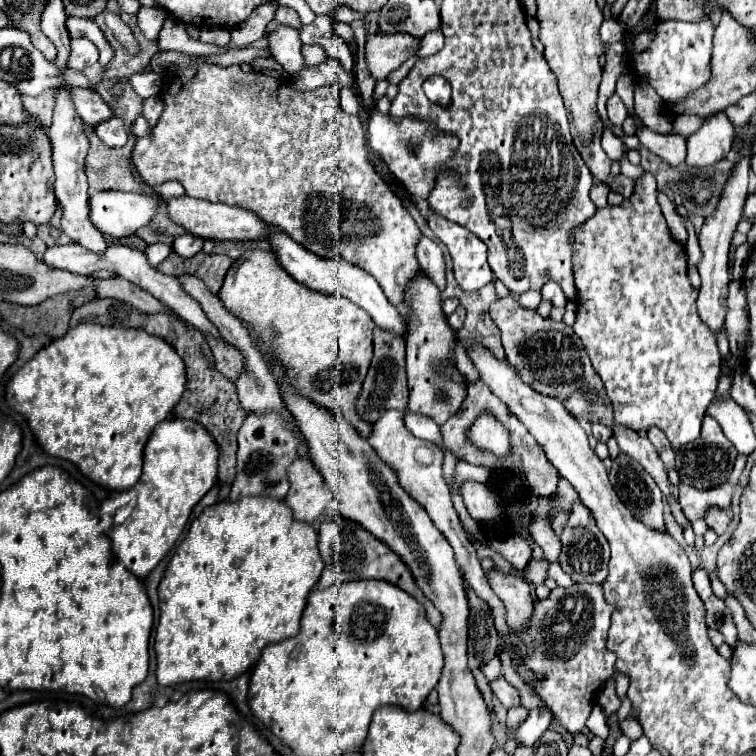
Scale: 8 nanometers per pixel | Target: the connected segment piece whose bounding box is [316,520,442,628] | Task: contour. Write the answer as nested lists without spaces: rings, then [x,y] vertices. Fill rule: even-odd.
[[[338,520],[338,536],[336,536],[334,544],[332,544],[332,548],[320,548],[320,556],[324,560],[324,570],[322,570],[322,576],[316,584],[318,590],[328,588],[330,584],[342,584],[342,582],[350,582],[350,580],[386,580],[386,582],[402,588],[410,596],[414,596],[424,606],[428,622],[434,628],[440,626],[440,622],[442,622],[440,612],[426,596],[422,596],[422,592],[416,586],[406,564],[402,560],[398,560],[400,556],[394,554],[386,544],[382,544],[378,538],[374,538],[370,532],[366,532],[358,524],[354,524],[350,520]]]

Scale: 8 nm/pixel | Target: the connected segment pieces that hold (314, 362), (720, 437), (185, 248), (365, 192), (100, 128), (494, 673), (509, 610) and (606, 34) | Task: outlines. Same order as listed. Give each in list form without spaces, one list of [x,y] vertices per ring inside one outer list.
[[[248,250],[244,254],[244,258],[238,258],[230,266],[218,294],[224,306],[252,328],[268,354],[294,380],[300,396],[342,416],[362,436],[370,436],[370,424],[362,422],[354,412],[356,396],[372,360],[374,322],[370,314],[344,296],[314,292],[298,284],[280,268],[270,250]]]
[[[706,416],[702,422],[702,432],[700,432],[698,440],[682,446],[676,452],[676,470],[680,474],[680,480],[694,488],[716,488],[728,480],[728,476],[734,468],[736,456],[738,456],[738,452],[734,448],[734,444],[724,436],[720,424],[714,418]]]
[[[182,234],[182,236],[176,236],[176,238],[174,238],[172,246],[174,246],[174,252],[176,252],[178,256],[190,258],[190,256],[194,256],[196,252],[202,250],[202,242],[204,242],[204,240],[198,238],[198,236],[194,236],[194,234]]]
[[[196,62],[190,66],[176,66],[174,68],[174,80],[168,84],[166,92],[162,94],[162,100],[166,104],[164,114],[158,122],[158,126],[154,128],[154,136],[150,138],[140,138],[134,146],[134,164],[138,174],[144,178],[144,182],[148,186],[154,184],[162,184],[166,180],[178,180],[184,184],[186,194],[192,198],[200,198],[200,200],[208,200],[208,202],[224,202],[230,206],[240,206],[246,208],[250,212],[254,212],[260,220],[266,220],[266,224],[274,224],[278,228],[282,228],[286,234],[290,234],[296,242],[300,242],[306,250],[310,250],[312,254],[320,256],[320,258],[328,258],[328,260],[346,260],[350,264],[360,266],[362,270],[366,270],[368,274],[372,274],[378,284],[382,286],[384,294],[388,296],[390,304],[394,304],[394,308],[400,312],[400,316],[404,318],[406,324],[406,334],[410,332],[410,316],[412,310],[408,308],[406,302],[406,288],[408,284],[414,280],[414,276],[420,274],[420,264],[414,256],[414,248],[418,246],[418,240],[422,238],[416,222],[412,220],[412,216],[408,214],[408,210],[402,206],[400,198],[390,190],[390,186],[380,178],[380,174],[374,170],[374,166],[370,164],[368,156],[366,156],[366,140],[364,140],[364,128],[360,126],[360,118],[346,114],[344,108],[340,106],[338,100],[338,88],[340,82],[332,84],[332,86],[322,86],[310,92],[294,92],[290,88],[288,82],[278,82],[274,78],[266,78],[260,72],[242,72],[240,66],[218,66],[218,64],[210,64],[210,62]]]
[[[110,118],[100,122],[98,126],[94,126],[96,136],[106,144],[106,146],[114,146],[120,148],[126,144],[126,130],[124,130],[124,122],[120,118]]]
[[[494,656],[494,658],[490,658],[488,662],[484,662],[484,664],[480,664],[480,670],[482,670],[482,674],[488,678],[488,680],[496,680],[498,676],[500,676],[500,658],[498,656]]]
[[[496,566],[488,572],[488,582],[506,608],[506,622],[516,632],[524,632],[532,612],[530,586],[514,574],[504,574]]]
[[[610,20],[610,24],[608,22],[604,22],[602,24],[602,42],[604,44],[612,44],[612,42],[620,42],[622,38],[624,38],[624,32],[622,32],[622,28],[620,28],[620,24],[616,22],[616,20]]]

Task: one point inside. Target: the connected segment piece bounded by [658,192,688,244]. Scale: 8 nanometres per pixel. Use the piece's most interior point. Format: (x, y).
(676, 224)

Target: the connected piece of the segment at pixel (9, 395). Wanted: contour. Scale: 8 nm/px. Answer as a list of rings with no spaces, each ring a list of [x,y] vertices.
[[[94,322],[88,324],[78,324],[74,328],[70,328],[66,332],[66,336],[52,340],[48,346],[44,346],[42,350],[36,352],[36,356],[32,360],[26,362],[26,366],[22,366],[6,384],[6,402],[12,410],[16,410],[18,414],[26,416],[30,430],[34,432],[40,448],[48,454],[48,456],[56,456],[56,458],[64,458],[70,460],[72,464],[78,466],[78,470],[90,478],[92,482],[106,486],[110,490],[128,490],[132,488],[142,474],[142,452],[144,452],[144,444],[152,432],[152,428],[166,420],[168,414],[172,412],[172,408],[176,406],[176,402],[180,400],[182,392],[186,386],[186,372],[184,372],[184,364],[182,358],[174,352],[174,348],[170,348],[170,344],[162,342],[162,338],[158,336],[150,336],[146,334],[142,328],[116,328],[116,326],[98,326]]]

